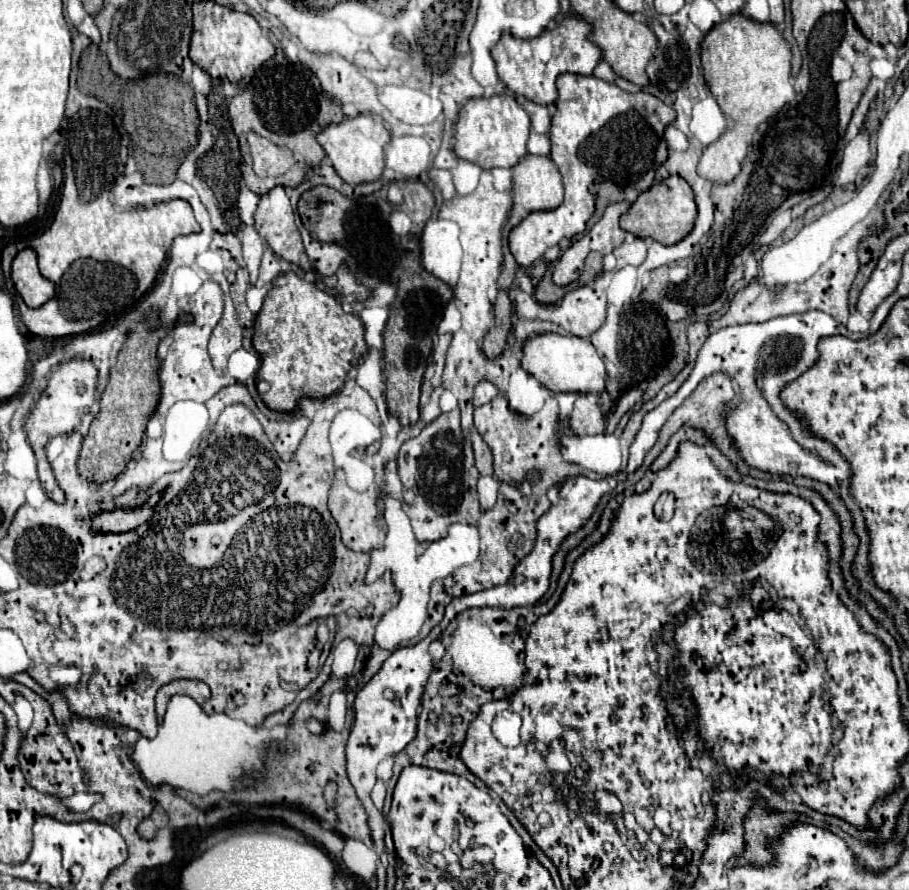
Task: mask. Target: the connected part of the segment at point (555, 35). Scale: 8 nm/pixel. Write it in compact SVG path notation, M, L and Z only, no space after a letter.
M567 16L553 30L545 30L541 36L531 40L521 40L511 34L503 34L495 48L491 48L491 56L497 66L497 74L501 82L513 92L521 94L537 104L553 104L557 100L555 94L555 78L563 72L573 74L593 74L593 68L601 60L601 48L589 40L593 32L591 24L581 18Z

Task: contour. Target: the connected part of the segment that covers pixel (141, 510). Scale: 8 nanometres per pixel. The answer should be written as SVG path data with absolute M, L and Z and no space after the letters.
M155 492L141 506L135 506L135 508L121 508L119 506L111 512L101 510L89 518L91 532L95 532L95 534L99 534L99 532L125 534L125 532L131 532L143 524L149 524L153 520L155 508L161 500L163 500L163 492Z

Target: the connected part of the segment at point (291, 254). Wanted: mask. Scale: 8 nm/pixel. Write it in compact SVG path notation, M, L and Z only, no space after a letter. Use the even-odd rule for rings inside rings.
M277 186L261 196L255 212L255 230L263 240L267 240L279 258L297 264L303 270L311 270L301 234L295 226L294 212L285 188Z

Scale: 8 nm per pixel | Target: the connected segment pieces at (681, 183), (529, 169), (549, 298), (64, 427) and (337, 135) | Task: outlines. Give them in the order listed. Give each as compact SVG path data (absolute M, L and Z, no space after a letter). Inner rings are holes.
M673 174L637 196L631 208L621 216L621 228L639 238L653 238L659 244L671 246L681 242L691 232L695 216L697 208L693 202L693 190L681 176Z
M527 154L517 166L513 166L513 210L505 224L505 234L517 226L529 212L551 210L563 202L563 182L561 172L549 156L531 156Z
M545 272L545 276L535 284L535 298L541 302L541 304L557 304L571 288L577 288L581 282L577 280L577 282L573 282L573 284L569 284L569 286L555 286L553 282L551 282L551 274L549 272Z
M75 358L75 360L69 360L65 364L59 364L53 368L51 376L49 376L49 384L47 388L43 390L41 398L37 400L35 408L31 410L27 422L25 422L25 432L27 432L27 438L35 450L35 456L37 456L37 472L39 472L39 480L47 492L47 496L51 500L57 500L57 502L63 502L65 496L63 492L59 490L57 482L53 480L53 472L51 472L51 466L47 462L47 456L45 456L45 444L47 440L51 440L53 436L57 434L65 434L65 432L73 432L83 416L83 412L87 412L87 408L95 402L95 386L97 386L97 368L89 362L89 360L83 360L83 358ZM81 382L80 394L77 394L77 384Z
M359 114L355 118L347 118L339 124L329 124L319 132L317 140L323 146L327 158L333 162L335 172L347 184L373 182L381 176L381 172L385 168L383 148L389 142L389 130L387 130L385 122L375 114Z

